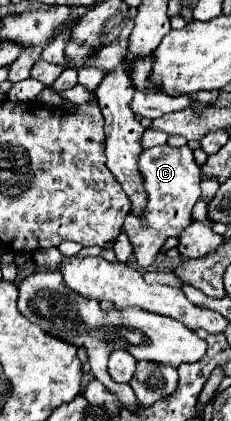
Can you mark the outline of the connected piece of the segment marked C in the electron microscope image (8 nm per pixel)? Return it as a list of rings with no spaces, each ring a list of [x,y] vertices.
[[[168,144],[144,150],[138,166],[144,176],[144,188],[148,192],[148,206],[144,210],[142,220],[128,214],[122,230],[128,234],[134,246],[134,256],[138,260],[138,266],[146,268],[160,252],[168,236],[178,236],[186,226],[192,224],[192,208],[200,198],[200,170],[188,146],[174,148]]]

